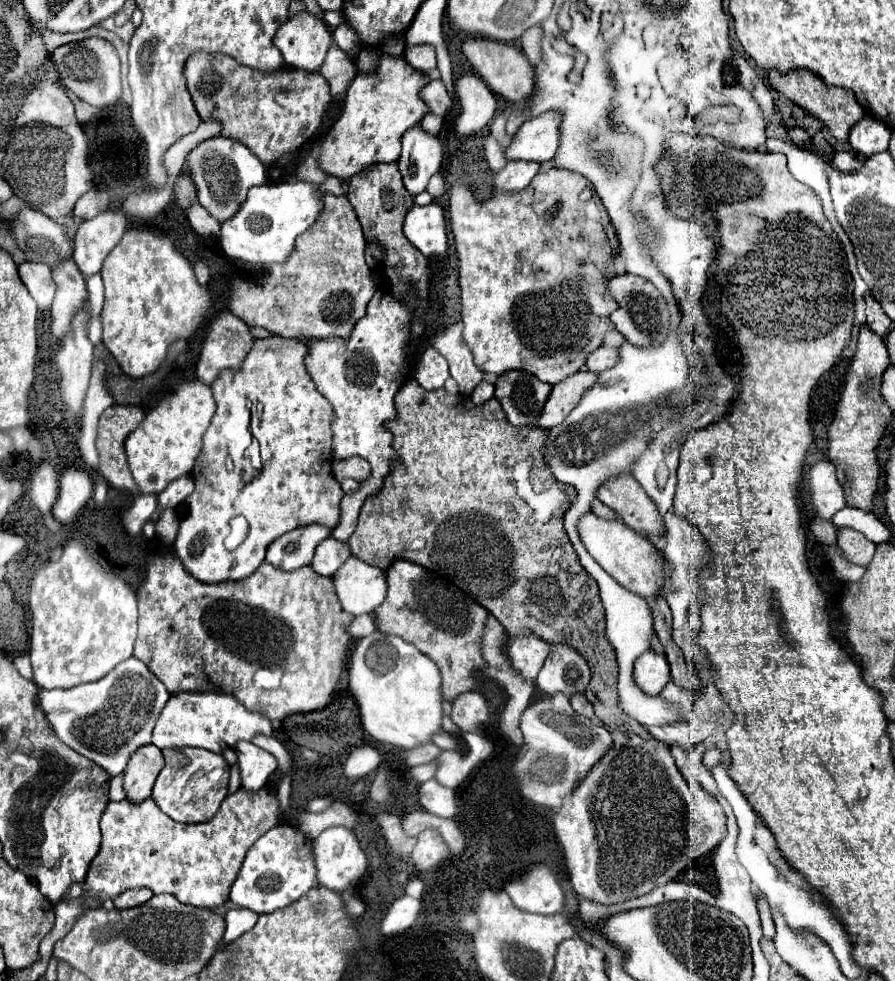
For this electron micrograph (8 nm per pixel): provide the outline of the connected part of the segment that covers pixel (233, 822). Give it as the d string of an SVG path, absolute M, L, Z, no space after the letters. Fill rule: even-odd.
M239 788L235 794L227 796L221 802L219 812L209 822L203 824L181 824L171 820L167 814L163 814L157 808L153 798L147 798L141 804L129 804L129 800L109 802L105 806L105 812L101 814L103 840L97 856L89 866L85 878L85 890L89 896L99 898L99 902L103 902L105 898L115 898L117 894L129 888L149 888L155 894L171 894L179 902L197 908L211 910L223 906L229 900L229 888L233 886L233 880L239 874L247 850L253 846L253 842L259 836L263 836L269 828L277 826L279 816L281 816L279 800L275 794L269 794L267 790L249 794Z

